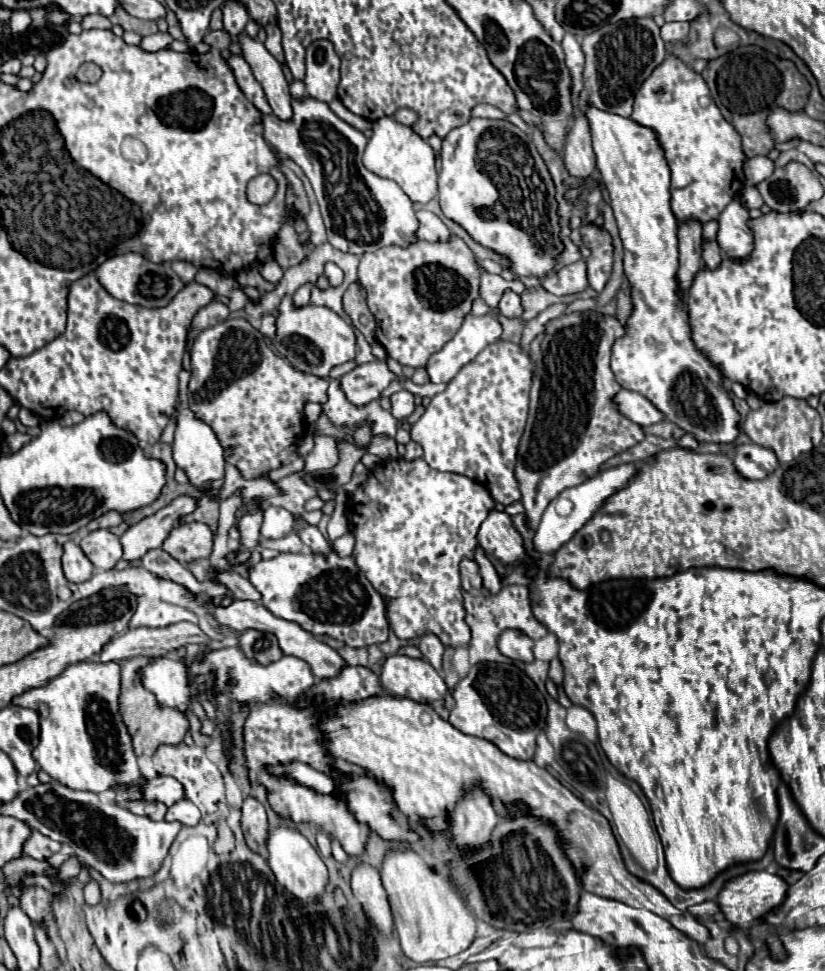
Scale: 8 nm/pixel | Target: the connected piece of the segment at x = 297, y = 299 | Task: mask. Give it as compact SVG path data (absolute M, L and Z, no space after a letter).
M310 283L301 286L293 295L293 301L297 307L307 305L310 301L310 293L312 291L312 285Z

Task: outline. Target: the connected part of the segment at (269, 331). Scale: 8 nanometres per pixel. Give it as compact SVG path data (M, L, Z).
M267 313L267 315L263 315L261 317L261 329L259 329L263 335L267 335L269 339L273 339L275 337L275 317L271 315L271 313Z

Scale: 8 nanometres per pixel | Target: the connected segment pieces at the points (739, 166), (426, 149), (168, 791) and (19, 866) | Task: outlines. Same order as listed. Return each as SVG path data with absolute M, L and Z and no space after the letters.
M667 55L643 81L635 95L631 119L643 127L651 127L663 147L671 169L671 209L679 221L699 219L705 223L717 219L723 207L739 195L745 179L741 137L723 119L705 79L679 57Z
M381 117L381 119L373 121L373 135L367 143L367 149L365 149L365 155L363 155L363 165L369 171L373 171L375 175L395 181L411 201L429 203L437 195L437 169L435 169L435 151L433 151L433 147L423 137L415 135L413 127L407 127L403 123L395 123L393 117Z
M155 777L151 781L143 783L143 795L147 801L161 801L167 807L171 807L173 803L181 801L183 795L183 785L175 779L175 777Z
M23 857L23 859L15 859L15 861L9 861L5 867L3 867L3 873L5 873L5 881L9 885L17 885L25 873L41 873L41 875L49 875L49 877L55 877L57 869L53 869L47 861L35 861L31 857Z

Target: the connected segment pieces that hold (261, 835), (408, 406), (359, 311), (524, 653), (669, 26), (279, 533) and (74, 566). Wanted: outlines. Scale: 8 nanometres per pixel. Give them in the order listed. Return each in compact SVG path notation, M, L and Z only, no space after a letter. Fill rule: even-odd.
M247 797L241 807L241 829L245 833L249 849L267 857L267 813L265 807L253 797Z
M399 391L399 393L393 393L391 395L391 413L395 419L407 419L413 409L415 409L415 401L413 401L413 393L409 391Z
M351 283L349 289L343 295L343 307L347 311L347 315L351 317L353 325L365 335L367 341L373 341L373 331L375 331L375 317L371 315L365 297L361 295L361 285L359 283Z
M507 629L503 631L503 635L499 637L499 651L511 659L519 659L519 661L533 661L533 645L535 641L529 635L523 635L523 631L515 631L515 629Z
M671 21L665 23L661 27L661 37L665 43L677 43L677 41L685 41L689 33L689 23L679 23L679 21Z
M269 507L263 511L261 537L281 539L293 531L293 515L283 507Z
M67 541L63 545L63 573L67 577L67 581L71 583L83 583L87 579L91 579L93 575L93 565L91 561L85 557L85 553L81 551L81 547L73 541Z

